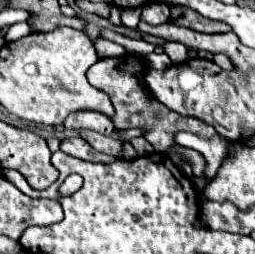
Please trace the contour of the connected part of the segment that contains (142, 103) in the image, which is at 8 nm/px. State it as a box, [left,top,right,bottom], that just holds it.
[87,57,215,153]

